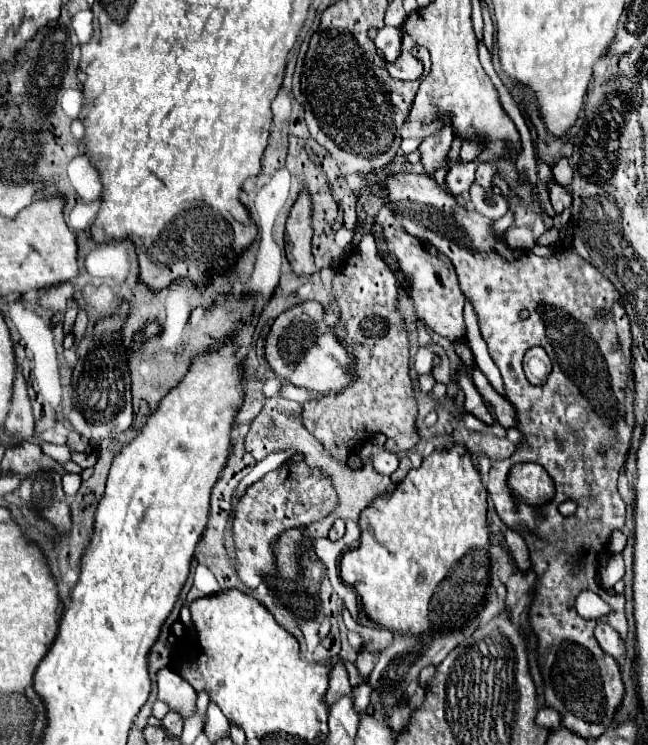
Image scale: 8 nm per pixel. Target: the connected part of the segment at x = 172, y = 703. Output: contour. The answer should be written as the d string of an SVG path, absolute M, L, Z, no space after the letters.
M162 667L156 673L158 683L158 701L164 701L172 711L180 713L184 719L196 711L196 693L194 689L170 667Z

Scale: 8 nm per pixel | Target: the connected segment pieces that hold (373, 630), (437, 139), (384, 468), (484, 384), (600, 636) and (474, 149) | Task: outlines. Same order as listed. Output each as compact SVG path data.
M342 607L343 621L349 630L356 631L367 642L367 648L373 653L379 654L386 647L389 646L389 642L393 640L393 634L379 625L362 626L358 624L349 614L347 608Z
M446 119L442 131L438 135L431 135L424 139L418 150L421 154L420 162L423 165L427 175L433 176L436 164L444 163L452 141L454 139L453 131L450 131L450 119Z
M382 449L382 451L378 451L376 455L370 457L370 463L372 463L372 467L374 467L378 473L390 475L390 473L394 473L396 467L398 467L398 457L392 455L390 451Z
M478 365L472 367L472 381L474 381L476 389L480 391L480 395L484 397L484 401L488 401L490 407L494 409L494 415L496 415L498 423L500 423L502 427L514 427L514 425L516 425L516 417L512 415L512 413L514 413L514 411L510 409L512 405L510 405L500 393L496 393L496 391L492 389L490 381L488 381L486 375L478 369Z
M596 625L594 637L600 643L600 647L608 655L612 655L614 659L618 659L618 657L624 655L624 643L622 643L622 639L618 637L618 633L610 625Z
M466 143L466 145L462 145L460 159L462 159L464 163L470 163L470 161L474 161L478 155L480 155L480 147L478 147L478 145L474 145L474 143Z

